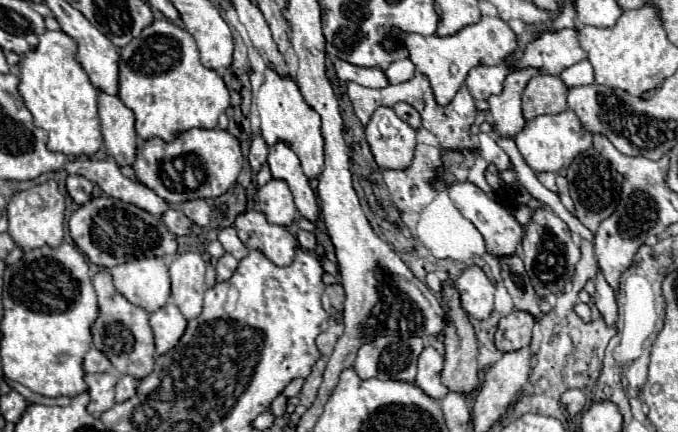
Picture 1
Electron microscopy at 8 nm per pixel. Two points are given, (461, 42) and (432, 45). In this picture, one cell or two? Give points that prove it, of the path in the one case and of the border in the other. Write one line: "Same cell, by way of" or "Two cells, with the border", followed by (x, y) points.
Same cell, by way of (446, 46)

